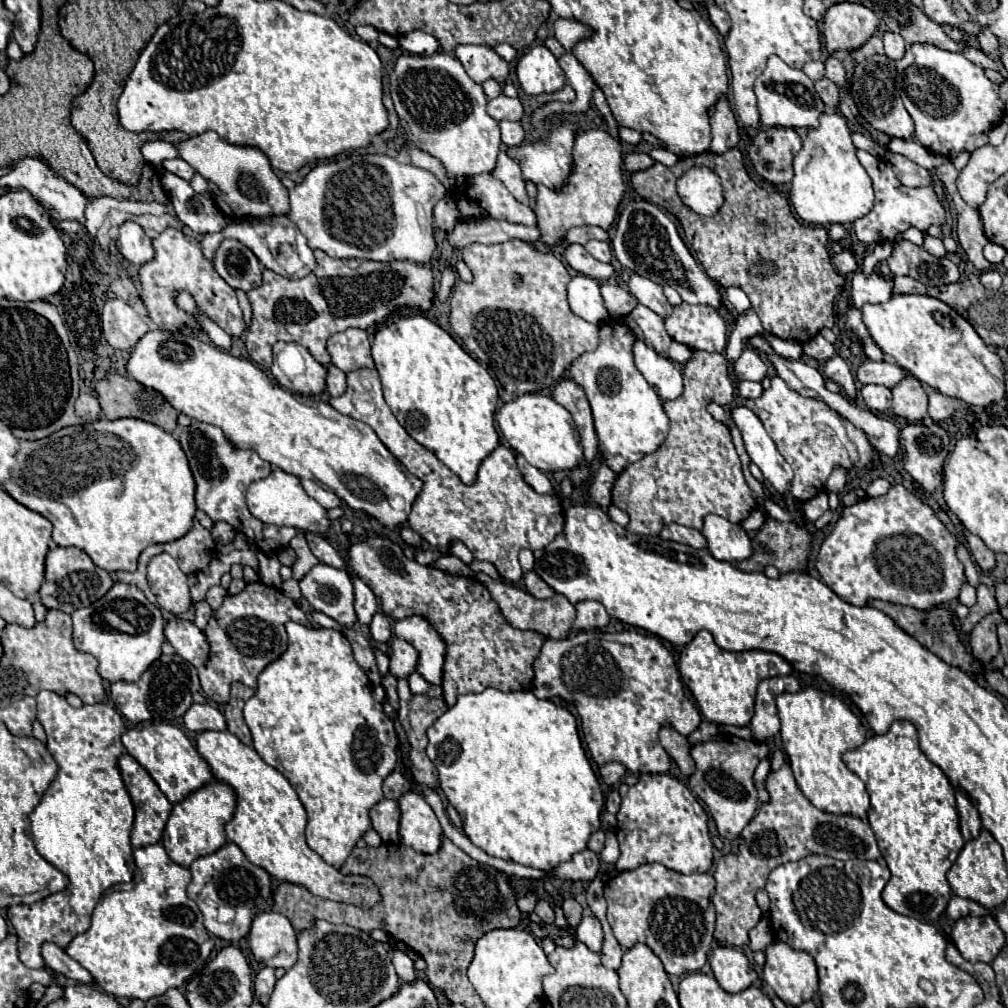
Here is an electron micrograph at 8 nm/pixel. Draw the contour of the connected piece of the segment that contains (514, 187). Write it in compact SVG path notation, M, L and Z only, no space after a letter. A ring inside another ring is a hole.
M507 151L499 153L497 167L491 171L491 175L497 177L517 201L521 201L523 205L529 205L529 195L525 189L525 181L521 177L521 163L517 159L509 157Z

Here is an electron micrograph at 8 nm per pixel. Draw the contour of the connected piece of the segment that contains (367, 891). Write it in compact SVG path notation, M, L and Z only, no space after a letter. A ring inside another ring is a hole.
M203 731L197 737L197 751L207 759L213 775L225 779L237 793L237 809L233 819L225 825L227 839L239 845L245 857L271 873L277 881L287 881L309 889L317 897L351 903L363 909L371 909L381 901L381 893L369 877L343 875L339 867L323 861L305 843L305 809L285 779L275 767L267 765L259 753L245 745L229 731Z

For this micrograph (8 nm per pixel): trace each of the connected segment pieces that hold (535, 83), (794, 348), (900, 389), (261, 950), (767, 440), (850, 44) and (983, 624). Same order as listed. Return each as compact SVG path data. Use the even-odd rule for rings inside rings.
M545 45L531 47L517 63L517 79L527 95L555 93L565 85L565 75Z
M765 333L765 335L769 337L771 347L773 347L779 355L783 355L783 357L787 357L787 359L801 359L803 347L801 347L799 343L795 343L795 341L785 341L785 339L779 339L779 337L771 337L769 333Z
M905 377L901 383L897 383L893 389L893 413L903 417L903 419L911 419L911 421L927 420L932 423L927 413L928 396L921 383L915 377Z
M269 911L257 915L251 923L247 941L253 957L263 967L289 969L297 963L297 933L281 913Z
M737 405L731 409L731 419L741 431L741 437L745 441L745 449L751 461L763 471L765 479L773 485L773 489L785 497L789 481L793 479L793 469L779 455L777 445L761 425L759 417L751 409Z
M857 3L833 5L823 19L825 47L829 53L857 51L879 29L879 17Z
M993 611L985 615L971 631L971 651L981 663L989 663L997 651L999 651L999 641L997 641L997 625L1003 621L1001 611Z

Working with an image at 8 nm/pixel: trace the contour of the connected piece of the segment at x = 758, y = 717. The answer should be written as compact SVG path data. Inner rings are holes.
M793 675L784 677L771 677L759 683L757 699L755 699L755 715L751 719L751 733L757 741L767 741L779 735L779 717L775 698L783 692L797 693L801 689L799 681Z

